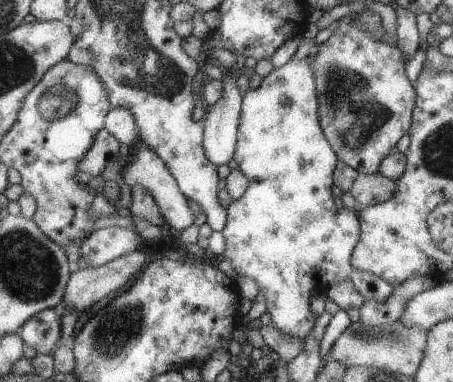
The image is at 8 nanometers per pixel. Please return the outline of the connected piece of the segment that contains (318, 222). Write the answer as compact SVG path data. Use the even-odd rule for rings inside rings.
M290 60L286 62L284 66L279 67L267 75L262 80L259 88L256 90L249 89L243 97L243 104L240 116L240 124L238 126L237 144L234 152L234 162L238 164L237 170L240 170L248 180L248 187L246 193L238 200L233 201L227 209L227 222L222 234L224 234L226 240L226 248L223 254L223 260L225 266L229 272L229 269L233 269L235 276L232 276L236 281L238 278L248 277L253 279L259 292L263 292L267 308L272 316L274 326L278 328L284 334L288 334L290 337L297 337L298 339L304 339L314 329L316 323L316 316L310 306L310 300L314 290L318 287L320 282L325 282L328 285L334 285L342 281L350 280L354 284L354 288L362 294L364 300L384 301L394 290L394 286L390 286L386 280L370 274L370 272L356 272L351 264L352 254L356 244L360 242L360 217L358 217L358 211L350 211L348 208L340 208L334 205L334 198L331 194L331 187L333 186L333 172L336 168L339 159L334 153L332 146L328 143L324 132L320 125L320 118L318 117L318 94L316 94L316 80L314 80L314 70L310 68L308 60Z

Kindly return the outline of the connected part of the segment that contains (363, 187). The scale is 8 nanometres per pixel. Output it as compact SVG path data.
M359 174L349 191L359 208L378 205L394 198L396 181L378 174Z

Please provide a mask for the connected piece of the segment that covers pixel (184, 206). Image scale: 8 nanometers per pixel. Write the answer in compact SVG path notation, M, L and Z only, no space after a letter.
M141 145L140 150L136 150L136 154L130 158L130 166L124 168L121 178L122 182L127 185L131 186L134 183L139 183L145 190L151 193L158 209L162 212L162 216L166 218L168 227L181 232L195 224L194 212L190 210L188 198L179 190L174 176L172 176L162 158L154 150Z

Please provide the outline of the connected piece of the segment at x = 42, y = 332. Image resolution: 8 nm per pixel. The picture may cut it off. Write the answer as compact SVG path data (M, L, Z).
M55 308L34 314L17 332L22 341L40 355L48 354L58 347L61 333L61 321Z

